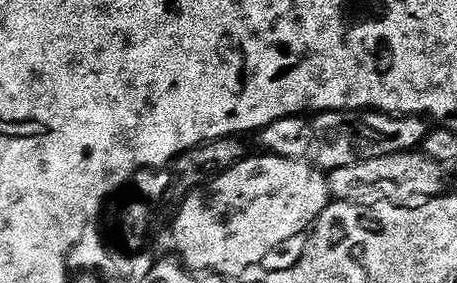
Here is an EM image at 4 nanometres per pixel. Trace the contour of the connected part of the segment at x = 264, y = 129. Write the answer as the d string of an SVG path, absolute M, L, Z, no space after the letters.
M328 111L313 115L299 115L276 119L276 123L261 126L262 145L267 154L293 161L303 161L319 171L359 164L393 153L417 150L428 134L421 116L395 115L373 111Z

